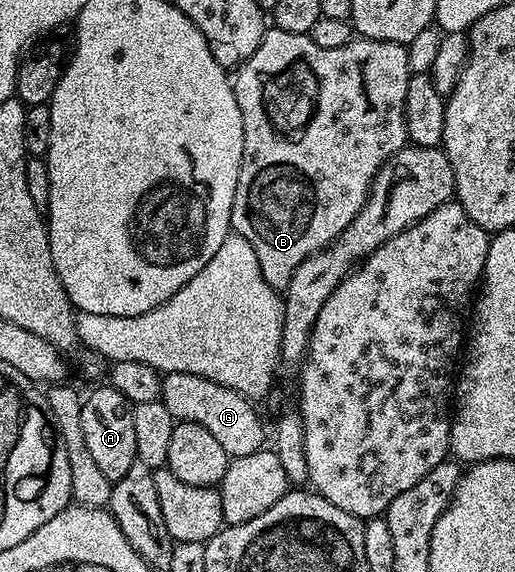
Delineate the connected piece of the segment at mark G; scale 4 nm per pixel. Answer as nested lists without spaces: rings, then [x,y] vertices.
[[[167,372],[161,381],[159,398],[167,406],[167,410],[171,410],[174,421],[186,420],[204,426],[231,458],[255,454],[266,447],[267,428],[261,425],[261,420],[253,409],[256,408],[254,401],[227,386],[219,386],[219,382],[211,382],[199,374]]]

